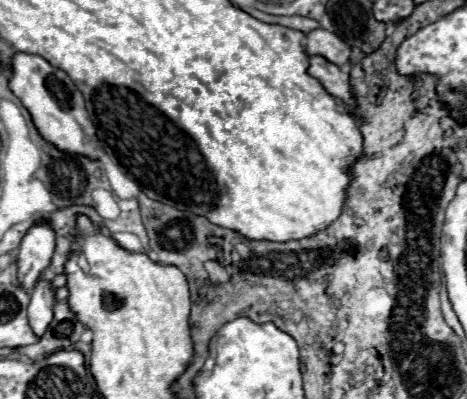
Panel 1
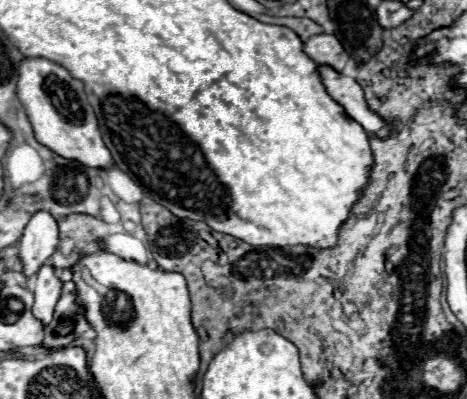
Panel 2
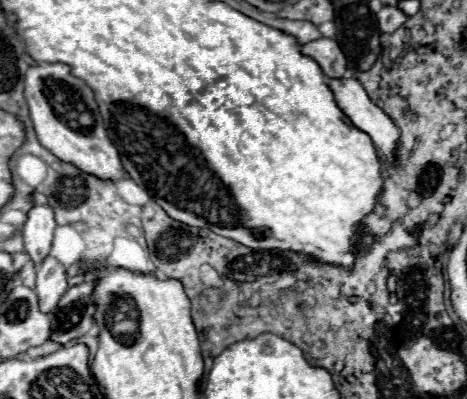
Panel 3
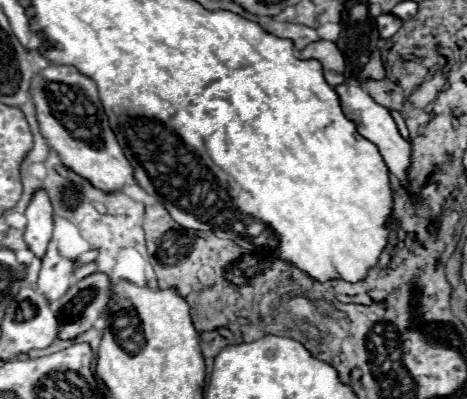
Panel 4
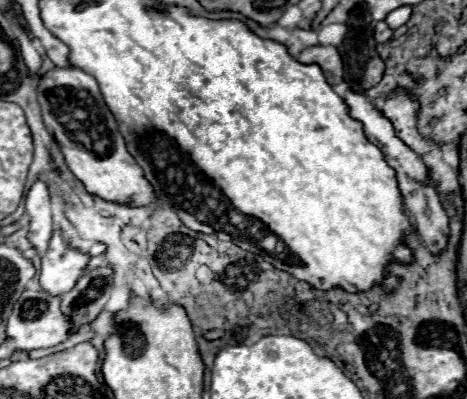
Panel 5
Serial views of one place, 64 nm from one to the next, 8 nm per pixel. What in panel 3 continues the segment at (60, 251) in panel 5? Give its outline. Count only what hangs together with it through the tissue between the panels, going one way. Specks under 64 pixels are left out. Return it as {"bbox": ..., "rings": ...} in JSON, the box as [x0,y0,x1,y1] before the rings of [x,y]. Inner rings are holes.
{"bbox":[36,256,68,314],"rings":[[[48,256],[36,272],[36,294],[40,312],[50,314],[66,290],[68,290],[68,278],[64,266],[56,258]]]}

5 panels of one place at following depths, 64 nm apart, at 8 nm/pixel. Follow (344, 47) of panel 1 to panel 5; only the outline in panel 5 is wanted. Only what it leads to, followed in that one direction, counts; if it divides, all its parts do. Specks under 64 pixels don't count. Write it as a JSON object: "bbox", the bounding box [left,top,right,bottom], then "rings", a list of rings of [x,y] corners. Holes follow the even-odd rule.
{"bbox":[296,46,344,86],"rings":[[[310,46],[310,48],[302,50],[296,60],[300,60],[302,64],[320,64],[330,86],[342,82],[344,66],[342,66],[342,58],[334,46]]]}

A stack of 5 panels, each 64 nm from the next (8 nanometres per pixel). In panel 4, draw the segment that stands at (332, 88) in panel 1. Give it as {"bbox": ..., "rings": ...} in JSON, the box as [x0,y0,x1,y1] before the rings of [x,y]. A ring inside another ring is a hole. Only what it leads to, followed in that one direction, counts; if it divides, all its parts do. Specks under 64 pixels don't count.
{"bbox":[334,82,408,176],"rings":[[[344,82],[344,84],[338,84],[334,90],[338,92],[340,106],[342,106],[346,118],[356,124],[358,132],[364,138],[368,138],[370,142],[374,142],[378,146],[378,150],[380,150],[380,154],[382,154],[382,158],[384,158],[390,174],[392,176],[404,176],[404,168],[408,168],[408,142],[400,136],[392,114],[386,108],[380,108],[380,104],[376,104],[364,92],[364,88],[358,82]]]}

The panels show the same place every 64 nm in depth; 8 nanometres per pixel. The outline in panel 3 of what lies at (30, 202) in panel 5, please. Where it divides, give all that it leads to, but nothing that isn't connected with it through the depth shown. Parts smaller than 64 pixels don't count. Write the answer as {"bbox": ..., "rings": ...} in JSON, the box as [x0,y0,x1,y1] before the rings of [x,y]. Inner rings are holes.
{"bbox":[22,204,56,268],"rings":[[[46,204],[32,206],[28,212],[28,220],[22,228],[22,238],[24,238],[24,252],[30,256],[36,268],[50,254],[54,230],[56,220],[52,208],[48,208]]]}

